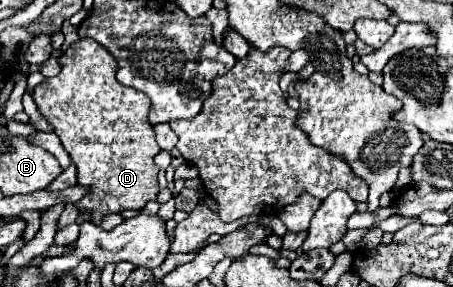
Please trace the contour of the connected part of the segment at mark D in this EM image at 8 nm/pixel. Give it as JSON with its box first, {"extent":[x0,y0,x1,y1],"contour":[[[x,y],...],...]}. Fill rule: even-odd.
{"extent":[33,40,161,224],"contour":[[[79,40],[71,44],[61,56],[61,72],[33,88],[33,98],[39,112],[53,126],[55,134],[61,138],[63,148],[69,152],[73,164],[77,166],[77,184],[89,188],[77,208],[81,214],[91,214],[93,224],[101,224],[107,214],[139,210],[149,200],[157,200],[157,166],[153,162],[155,154],[161,150],[155,142],[153,126],[147,122],[149,98],[143,92],[135,92],[115,80],[117,62],[115,58],[95,40]]]}

